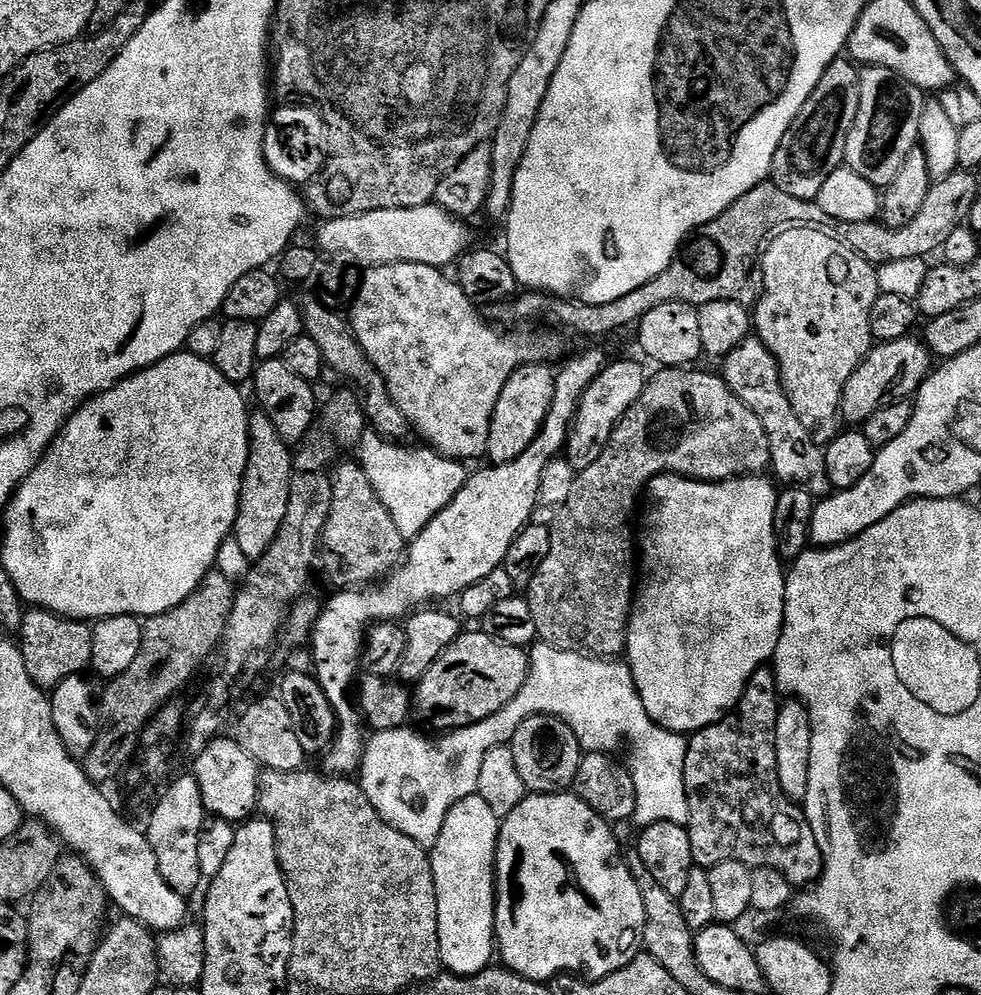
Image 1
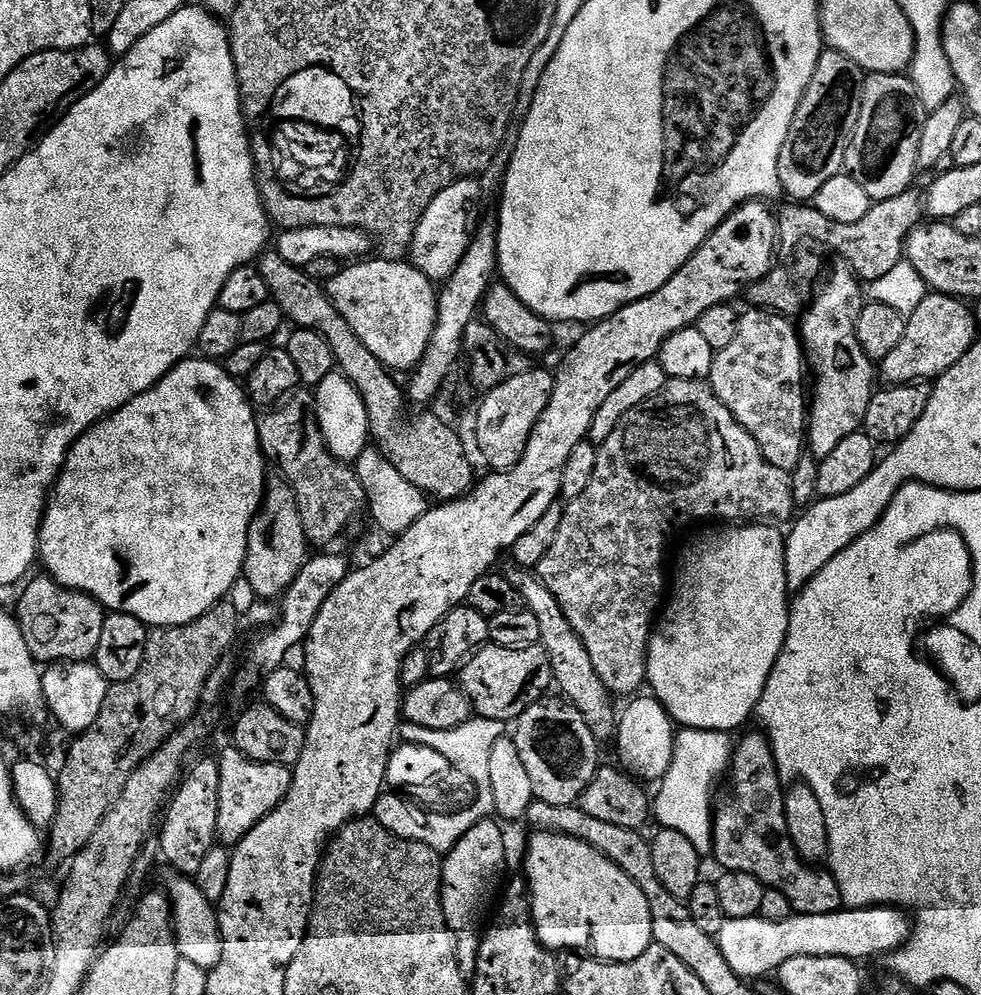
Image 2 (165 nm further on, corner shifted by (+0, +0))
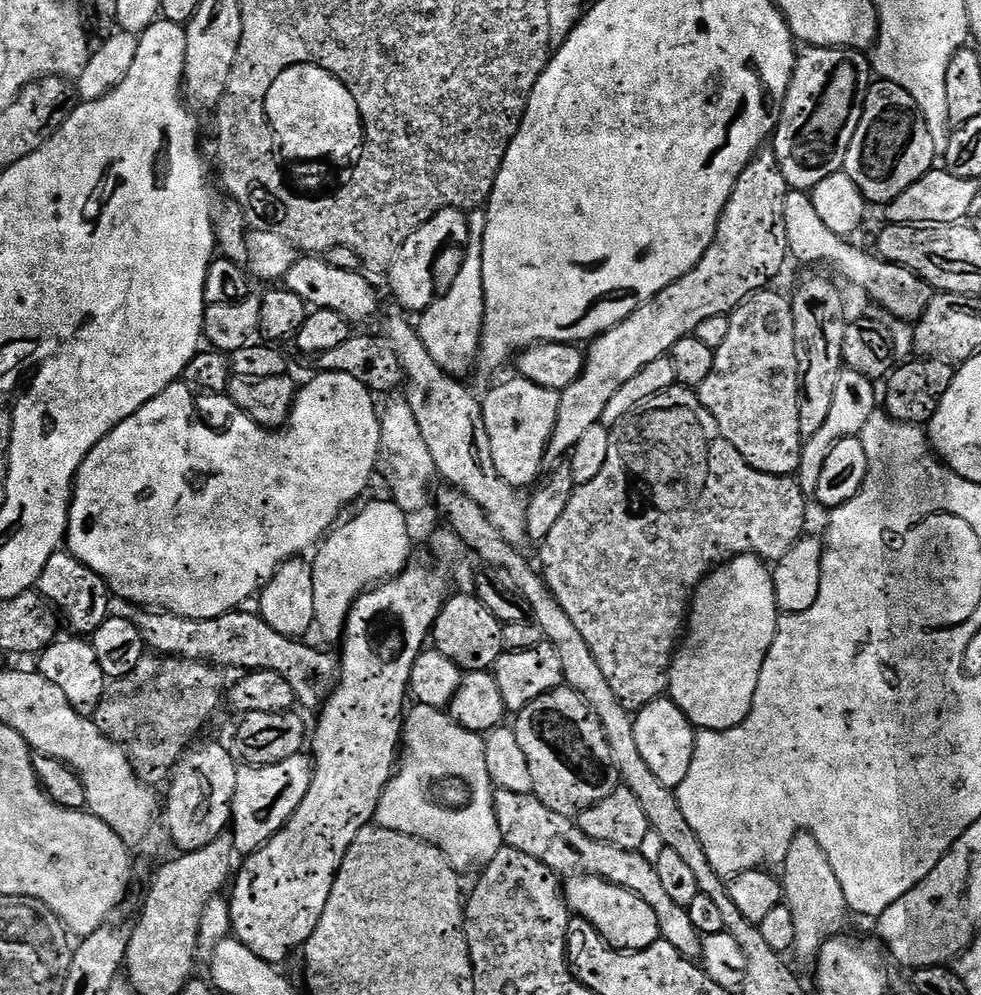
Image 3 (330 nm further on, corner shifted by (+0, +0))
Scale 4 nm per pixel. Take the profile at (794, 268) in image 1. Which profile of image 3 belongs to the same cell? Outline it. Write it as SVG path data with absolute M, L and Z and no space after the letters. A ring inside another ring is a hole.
M845 367L837 382L837 389L834 390L834 398L830 405L830 414L826 417L826 422L822 425L822 430L809 440L804 441L804 449L800 455L800 469L795 477L800 482L800 488L805 494L815 493L818 486L818 478L822 475L822 465L826 462L826 457L830 455L830 450L842 438L859 436L862 426L870 422L872 413L878 408L878 388L873 381L868 380L862 374L855 372L852 368Z

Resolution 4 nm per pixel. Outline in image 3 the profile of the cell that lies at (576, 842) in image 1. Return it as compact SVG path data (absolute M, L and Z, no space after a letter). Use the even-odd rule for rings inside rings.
M579 874L571 877L563 885L563 890L569 909L586 922L590 922L594 930L598 930L598 934L602 934L602 938L606 938L606 942L612 947L625 952L637 952L660 939L658 918L654 918L654 910L650 910L650 906L646 906L646 902L642 902L638 894L622 886L614 886L600 876Z

